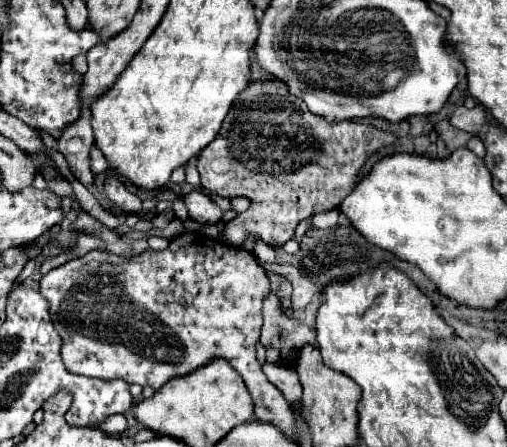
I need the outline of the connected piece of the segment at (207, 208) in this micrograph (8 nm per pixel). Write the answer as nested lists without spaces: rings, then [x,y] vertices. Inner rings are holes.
[[[198,189],[186,193],[184,195],[184,203],[188,207],[188,217],[192,221],[196,221],[196,223],[216,225],[224,217],[224,211],[212,199],[208,199],[202,191],[198,191]]]

